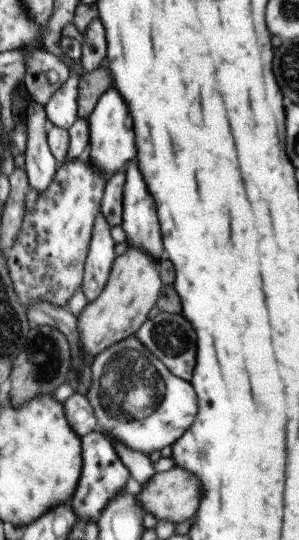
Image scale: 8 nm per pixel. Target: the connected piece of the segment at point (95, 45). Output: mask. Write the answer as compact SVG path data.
M94 18L88 29L80 38L82 43L82 57L79 60L79 66L86 74L92 73L94 70L106 63L106 36L104 36L104 28L102 22L98 18Z

